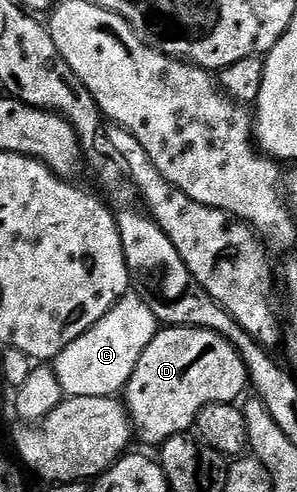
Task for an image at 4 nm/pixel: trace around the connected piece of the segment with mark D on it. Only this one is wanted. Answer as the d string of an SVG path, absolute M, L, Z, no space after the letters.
M165 326L155 338L151 338L147 350L143 350L131 378L125 383L123 403L136 439L141 439L145 444L160 446L173 436L188 433L196 425L197 415L199 410L203 410L203 406L240 401L241 391L246 391L248 382L249 372L231 342L211 330Z

